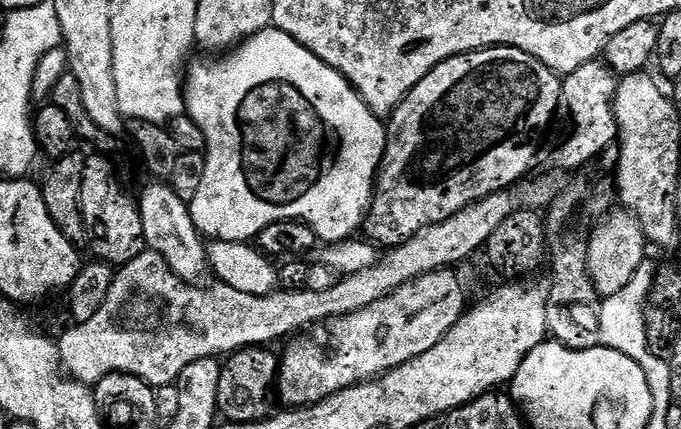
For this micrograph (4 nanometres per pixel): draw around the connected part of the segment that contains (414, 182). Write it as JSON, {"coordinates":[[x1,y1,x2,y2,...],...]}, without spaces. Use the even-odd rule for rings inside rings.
{"coordinates":[[493,46,481,48,478,52,464,52,461,56,452,56,446,62,434,66,414,90,403,102,393,110,390,119,387,121,388,146,384,151,384,161,380,163,380,170,376,173,376,187,372,198,372,206,364,218,362,232,369,241,377,245,388,244,395,246,405,244,418,230,426,230,426,226,440,224,446,218,458,214,468,204,486,198,491,192,511,189,525,179,524,168,532,164,532,148,536,148,536,140,540,140,540,132,544,132,544,124,548,123,548,116,558,116,562,108,562,80,554,70,547,68,538,58,526,54,517,48,501,48]]}

